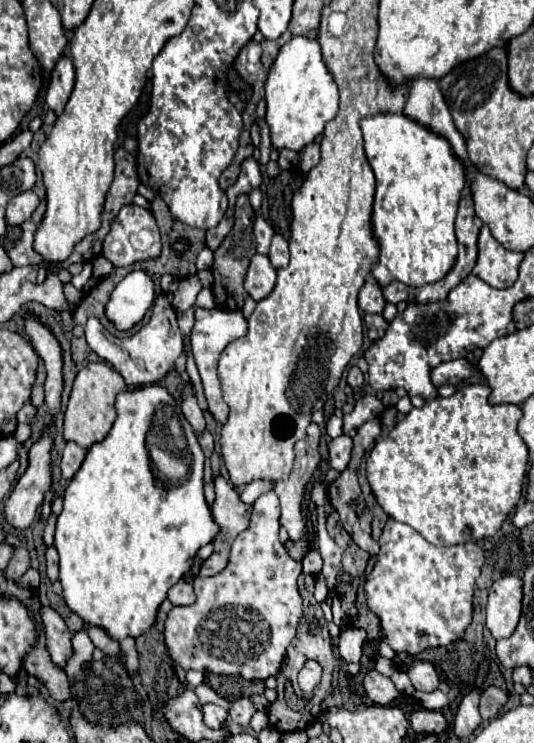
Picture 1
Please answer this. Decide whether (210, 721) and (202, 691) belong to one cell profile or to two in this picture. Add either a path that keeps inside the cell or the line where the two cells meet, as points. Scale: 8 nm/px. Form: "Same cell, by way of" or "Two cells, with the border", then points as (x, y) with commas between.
Two cells, with the border (202, 706), (214, 703), (219, 704), (220, 706), (223, 706), (227, 709)

